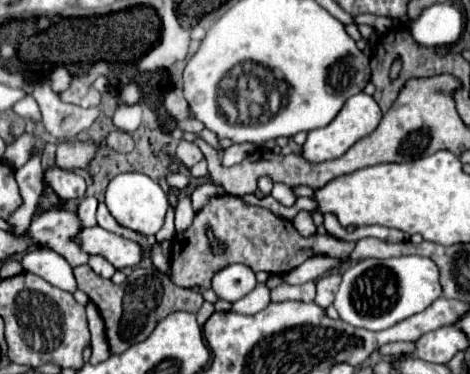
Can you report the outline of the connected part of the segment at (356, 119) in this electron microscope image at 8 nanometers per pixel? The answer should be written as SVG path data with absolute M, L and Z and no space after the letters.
M363 91L349 97L345 101L345 105L341 107L341 111L337 113L337 117L323 129L313 129L309 135L307 135L307 141L303 145L303 159L309 161L309 163L323 163L323 161L329 161L329 159L337 159L341 157L347 149L351 149L351 145L355 145L361 137L369 135L381 121L381 109L379 105L375 103L373 97L365 95Z

